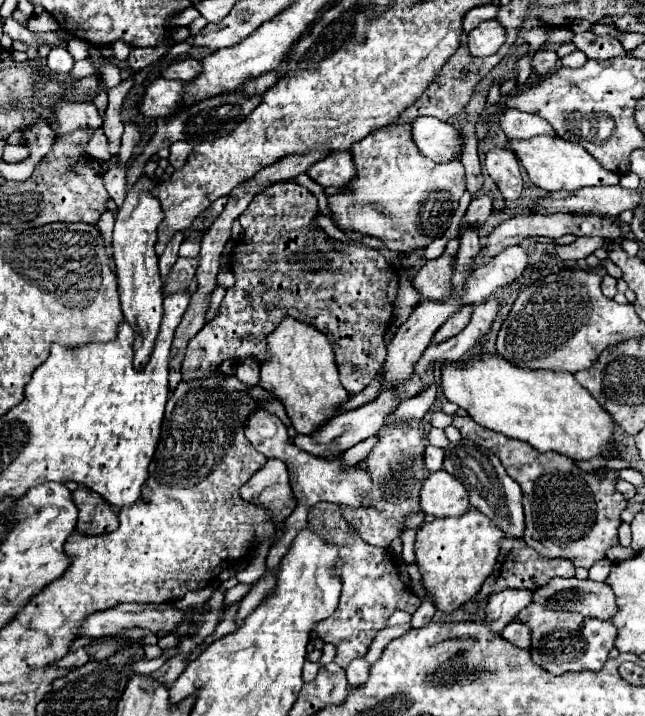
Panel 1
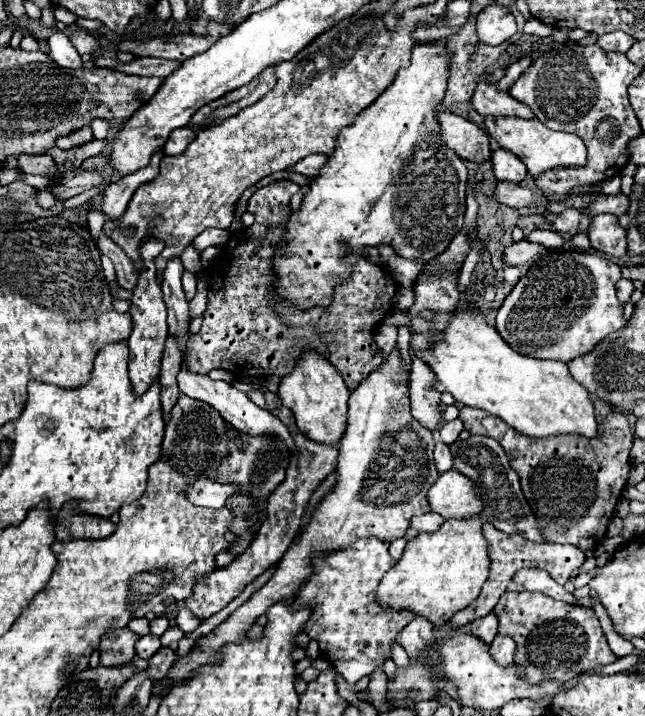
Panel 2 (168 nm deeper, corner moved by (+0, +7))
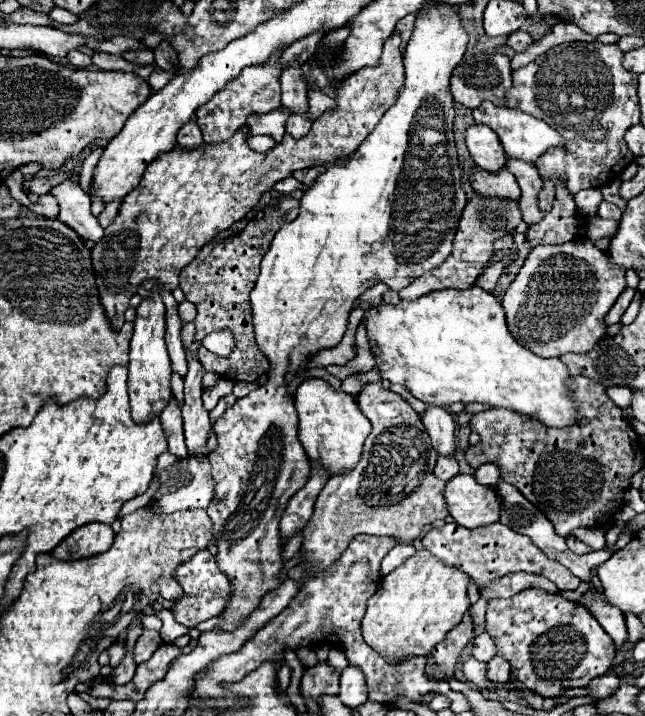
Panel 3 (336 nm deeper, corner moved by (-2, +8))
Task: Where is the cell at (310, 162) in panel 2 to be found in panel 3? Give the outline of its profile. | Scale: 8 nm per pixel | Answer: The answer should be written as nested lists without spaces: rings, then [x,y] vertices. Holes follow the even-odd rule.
[[[316,166],[316,168],[310,168],[310,170],[298,170],[298,172],[294,172],[294,178],[296,178],[298,182],[302,182],[302,184],[310,186],[310,184],[314,184],[316,176],[318,176],[318,174],[322,174],[324,170],[326,170],[324,166]]]

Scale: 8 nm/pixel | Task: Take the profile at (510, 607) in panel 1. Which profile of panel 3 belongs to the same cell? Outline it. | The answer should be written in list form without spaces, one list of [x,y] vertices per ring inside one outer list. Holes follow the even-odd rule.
[[[486,632],[474,638],[472,656],[474,656],[476,660],[482,660],[482,662],[490,662],[490,660],[496,656],[496,646],[494,646],[492,638],[490,638]]]

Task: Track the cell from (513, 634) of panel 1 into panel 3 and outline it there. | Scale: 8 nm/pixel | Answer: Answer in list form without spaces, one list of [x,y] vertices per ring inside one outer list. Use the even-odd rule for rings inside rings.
[[[494,656],[488,662],[488,680],[492,680],[492,684],[504,684],[510,680],[510,664],[502,658],[502,656]]]

